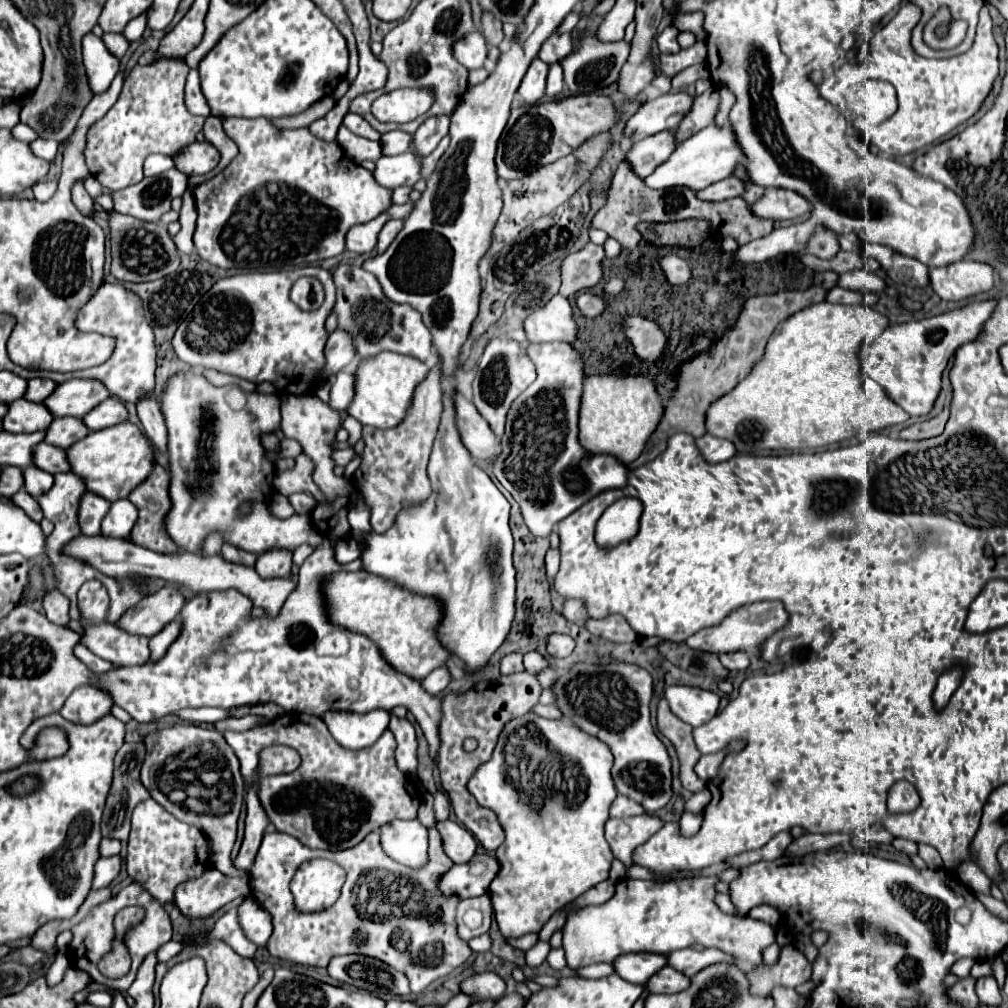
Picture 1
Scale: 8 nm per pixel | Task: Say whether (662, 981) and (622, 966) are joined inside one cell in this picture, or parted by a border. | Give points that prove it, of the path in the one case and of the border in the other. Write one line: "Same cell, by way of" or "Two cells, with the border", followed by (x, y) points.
Two cells, with the border (645, 986), (647, 985), (647, 982), (653, 977), (653, 974), (656, 974), (659, 970), (662, 970), (667, 966)

